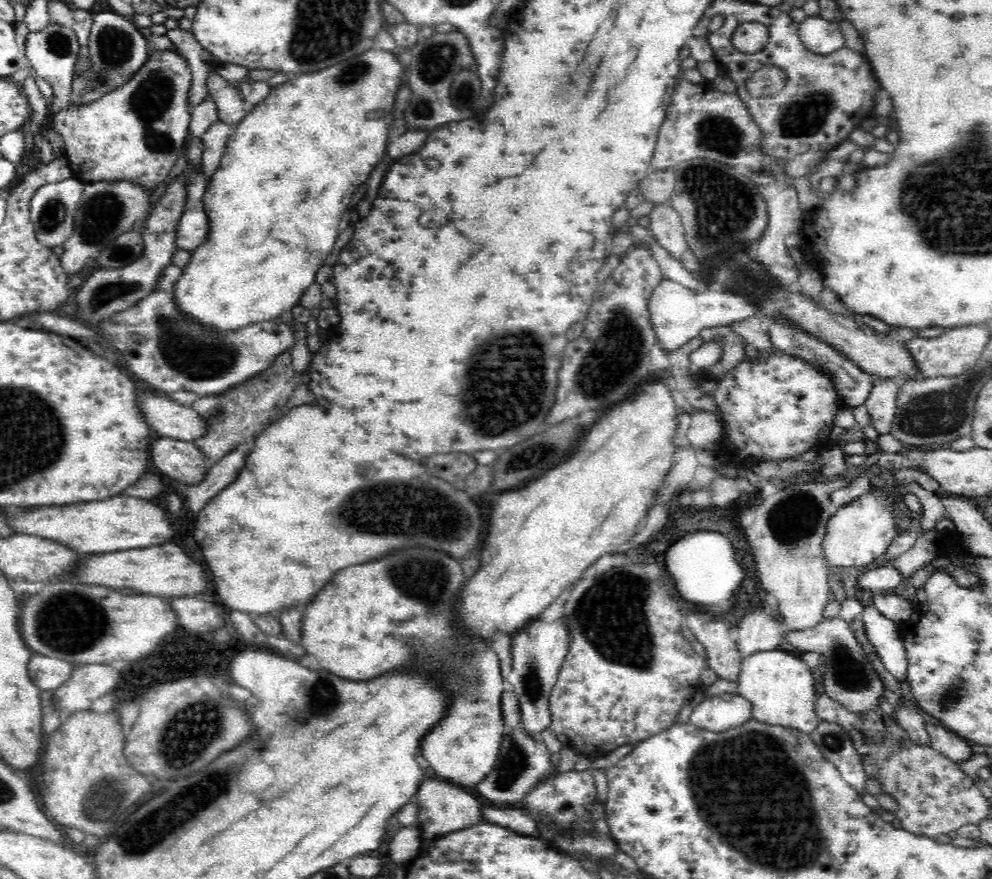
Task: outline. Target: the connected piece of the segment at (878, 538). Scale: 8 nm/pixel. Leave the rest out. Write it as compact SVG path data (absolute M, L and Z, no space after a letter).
M869 490L855 501L835 509L834 516L828 520L827 532L823 540L823 555L832 570L840 568L840 566L865 566L872 563L878 556L882 556L887 551L888 546L892 544L892 540L894 540L894 537L898 533L898 524L896 524L897 516L895 516L891 506L901 503L901 497L896 496L896 494L891 494L891 496L894 496L896 503L890 501L889 491L888 496L886 496L882 491L874 492Z

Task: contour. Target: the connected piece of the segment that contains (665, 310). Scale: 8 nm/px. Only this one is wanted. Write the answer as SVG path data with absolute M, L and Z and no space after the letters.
M665 277L650 295L649 310L657 343L665 354L696 338L702 332L702 328L730 326L758 315L758 309L754 307L753 302L737 292L704 289L694 293L686 286L667 280Z

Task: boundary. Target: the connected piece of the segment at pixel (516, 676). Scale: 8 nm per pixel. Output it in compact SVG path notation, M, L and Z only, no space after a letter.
M536 620L520 634L512 644L513 671L508 676L511 689L519 698L523 730L536 737L551 726L550 694L557 683L558 674L570 646L570 634L564 620L554 624L544 624Z

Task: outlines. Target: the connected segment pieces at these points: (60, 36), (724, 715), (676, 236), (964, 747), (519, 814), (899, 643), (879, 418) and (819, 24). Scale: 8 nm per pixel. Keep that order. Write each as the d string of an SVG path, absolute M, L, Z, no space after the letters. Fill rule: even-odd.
M50 23L39 31L29 31L26 41L26 52L28 64L38 78L48 82L53 90L52 115L64 110L70 102L70 92L76 74L76 66L80 55L80 43L73 28L61 24Z
M720 693L706 697L695 706L689 722L698 729L723 732L752 719L748 699L738 693Z
M659 203L650 211L653 236L670 255L682 263L684 252L689 249L680 214L671 203Z
M928 723L926 731L928 731L928 735L933 741L932 746L934 750L940 752L954 763L960 764L960 762L964 762L964 760L974 756L972 745L966 742L965 739L950 732L950 730Z
M483 799L482 805L482 820L486 823L496 823L500 826L506 826L520 832L520 834L528 834L528 836L538 836L538 819L526 813L518 805L510 806L496 806ZM486 818L486 820L484 820Z
M864 607L860 618L870 643L876 649L886 670L899 681L906 681L908 655L899 624L886 618L876 607Z
M872 375L872 379L874 388L863 405L868 409L872 426L878 434L888 434L895 417L899 389L892 381L882 380L875 375Z
M807 16L801 21L798 36L806 49L817 55L832 54L845 46L840 24L820 16Z

